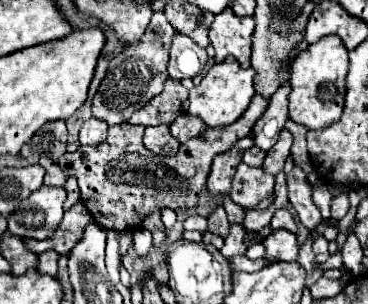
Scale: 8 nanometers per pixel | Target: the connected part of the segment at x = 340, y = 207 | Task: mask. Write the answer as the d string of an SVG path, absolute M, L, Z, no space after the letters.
M342 193L333 197L331 206L331 218L341 220L348 212L350 203L347 193Z

